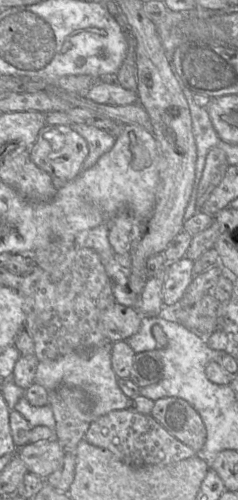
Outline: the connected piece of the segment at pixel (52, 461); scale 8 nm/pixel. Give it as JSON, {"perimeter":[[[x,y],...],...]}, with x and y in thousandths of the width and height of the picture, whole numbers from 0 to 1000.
{"perimeter":[[[231,876],[168,886],[118,886],[67,904],[118,946],[155,948],[181,958],[252,932],[273,910],[273,900]]]}

